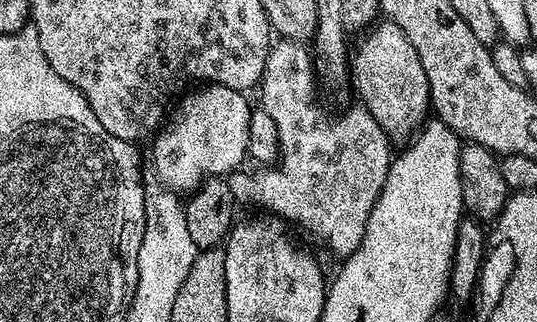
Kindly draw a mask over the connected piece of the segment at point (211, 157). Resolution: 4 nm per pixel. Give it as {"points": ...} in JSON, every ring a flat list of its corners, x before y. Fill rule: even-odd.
{"points":[[210,83,205,84,191,93,189,93,177,106,172,109,172,112,168,115,166,122,162,125,162,128,156,133,156,140,153,144,153,164,155,166,155,170,159,177,158,181,170,191,182,194,181,192,185,192,184,194,196,191,197,188,200,187,202,181,209,179,212,176,220,176,224,177,230,175,235,172,242,164,242,160,246,159,247,156,247,148,248,148,248,136,249,136,249,128,250,128,250,114,251,114,251,104,248,103,246,98,247,96,239,91,235,91,234,88,226,87,223,84,218,83]]}

